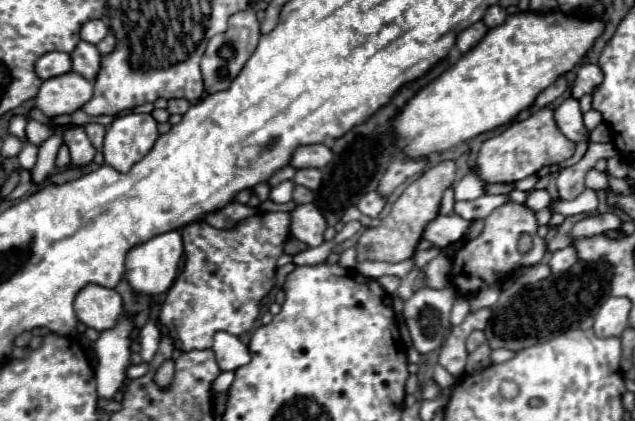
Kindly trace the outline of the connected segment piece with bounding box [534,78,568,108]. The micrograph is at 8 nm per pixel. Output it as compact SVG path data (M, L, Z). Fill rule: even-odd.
M558 78L554 84L550 84L544 92L540 92L538 96L536 96L536 100L534 100L534 106L538 106L538 108L544 108L544 106L548 106L548 104L552 104L558 96L562 96L564 92L568 90L568 80L564 80L564 78Z

